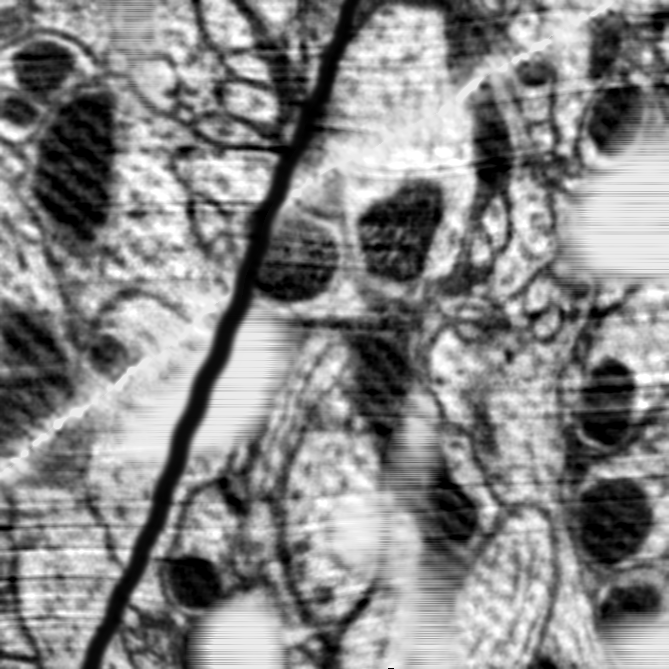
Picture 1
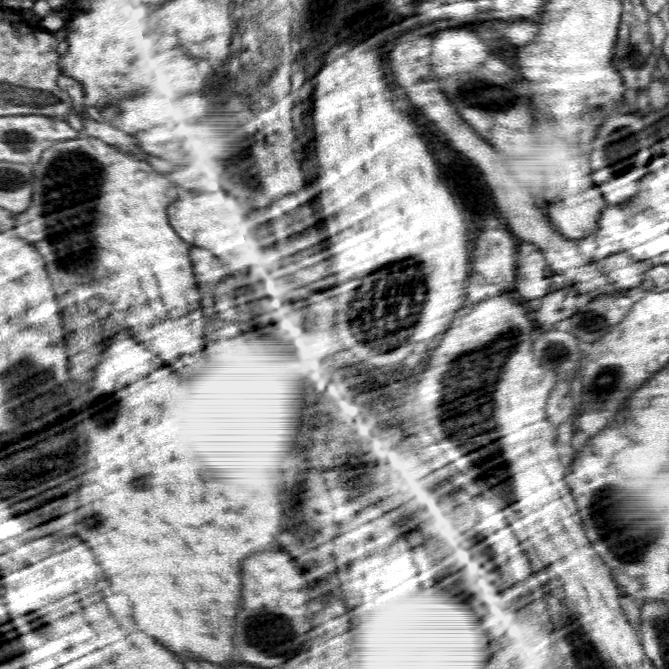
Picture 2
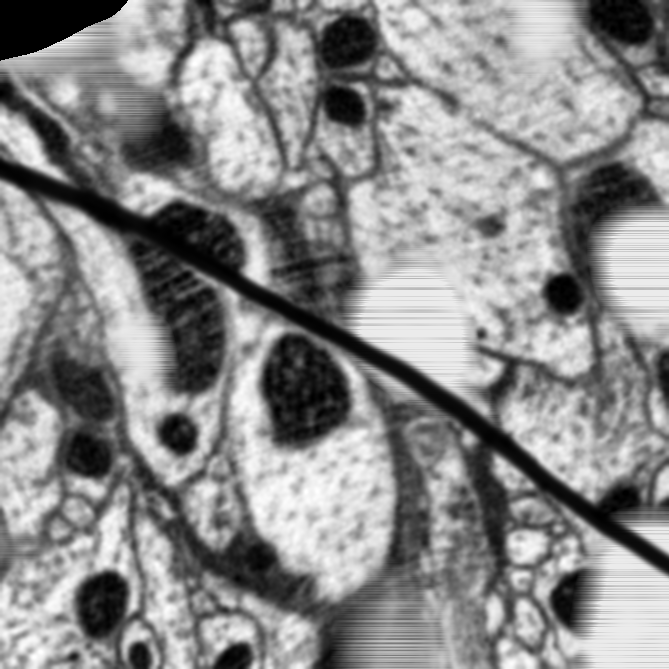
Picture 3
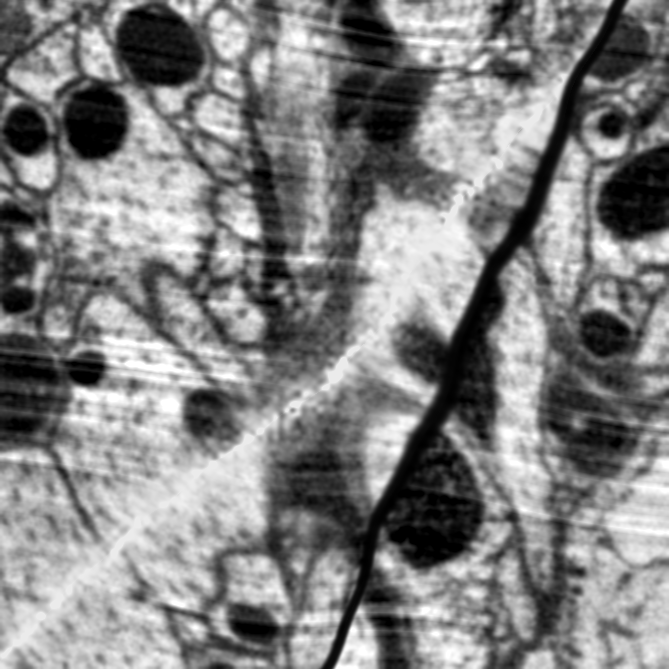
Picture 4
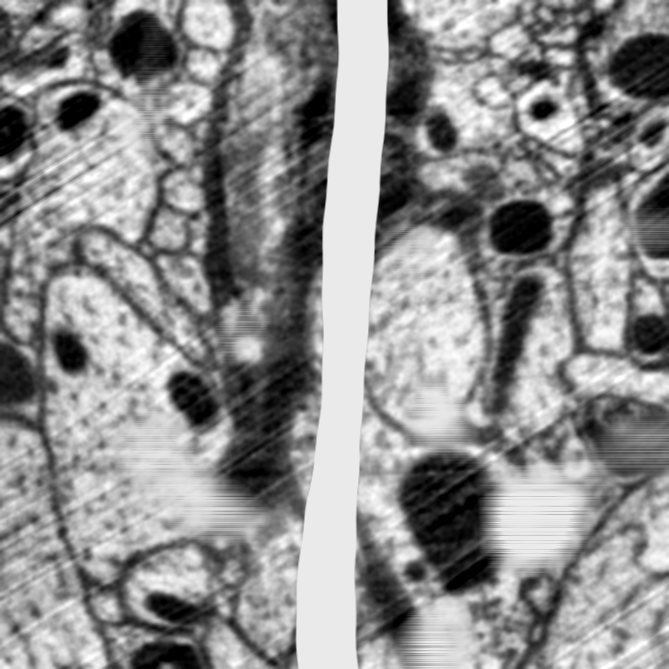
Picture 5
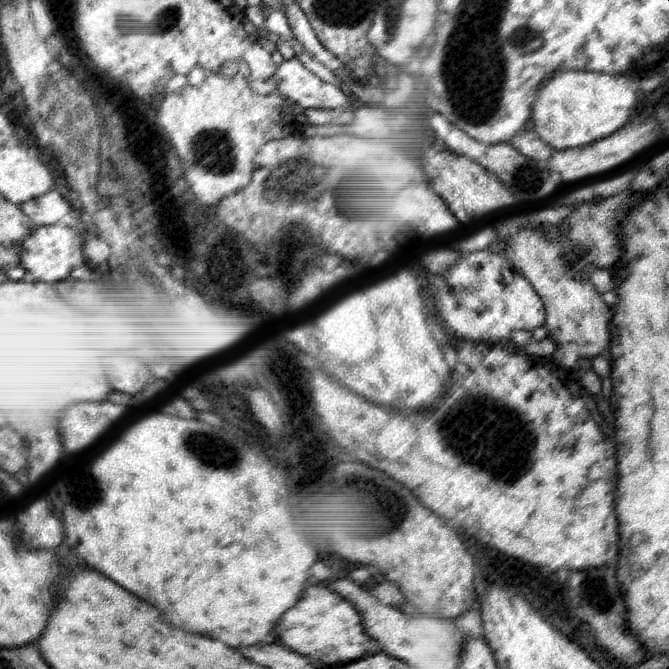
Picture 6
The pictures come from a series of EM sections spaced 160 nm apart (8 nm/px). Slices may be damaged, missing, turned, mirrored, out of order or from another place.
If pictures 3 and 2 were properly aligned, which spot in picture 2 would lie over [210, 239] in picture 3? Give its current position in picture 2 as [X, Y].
[415, 515]

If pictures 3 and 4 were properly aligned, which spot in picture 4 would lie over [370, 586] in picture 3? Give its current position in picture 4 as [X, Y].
[385, 133]

